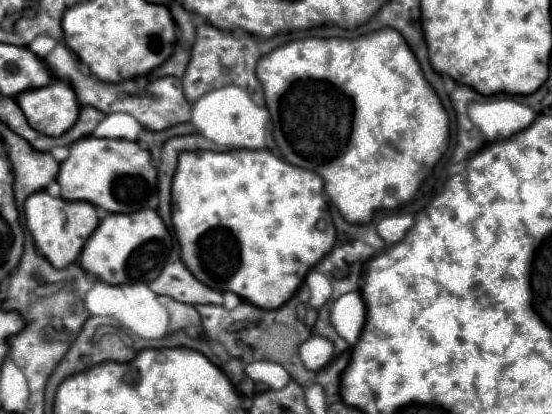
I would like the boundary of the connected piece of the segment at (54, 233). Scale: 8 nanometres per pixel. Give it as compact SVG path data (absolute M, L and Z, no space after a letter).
M37 191L25 201L25 217L37 249L49 259L53 267L67 267L69 263L75 263L83 251L85 241L99 225L97 207L93 203L51 197L47 191Z

